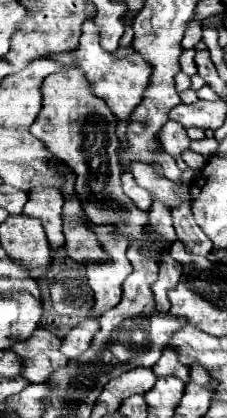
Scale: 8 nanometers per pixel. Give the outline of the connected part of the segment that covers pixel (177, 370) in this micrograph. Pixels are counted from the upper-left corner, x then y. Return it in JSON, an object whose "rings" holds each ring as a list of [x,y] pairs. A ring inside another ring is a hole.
{"rings":[[[165,348],[159,362],[155,364],[153,372],[161,378],[161,376],[177,376],[181,378],[185,384],[189,382],[189,372],[175,360],[175,352],[171,348]]]}

